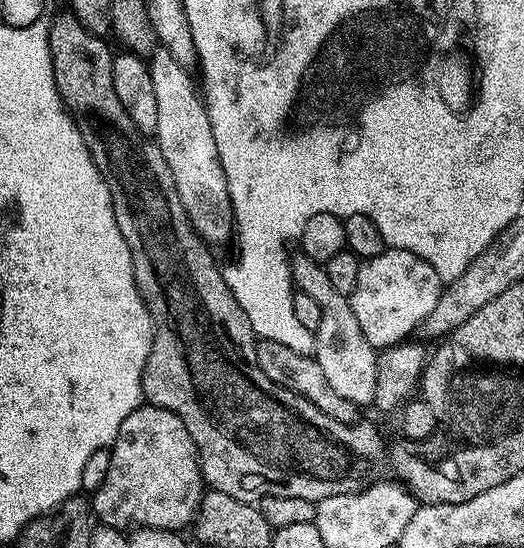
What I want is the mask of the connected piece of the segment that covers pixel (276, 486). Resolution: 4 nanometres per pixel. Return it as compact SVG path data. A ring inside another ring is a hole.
M71 16L60 18L57 22L53 21L48 27L48 43L52 53L56 91L59 92L60 99L64 101L68 113L73 115L78 123L80 135L84 137L84 143L88 149L88 157L98 168L98 172L110 192L112 211L114 212L114 220L118 224L118 232L122 232L122 240L126 240L126 244L130 248L132 275L136 281L136 288L140 293L140 301L143 302L149 316L152 318L152 347L148 353L148 364L142 372L142 380L140 381L143 401L149 406L166 408L170 412L174 412L174 416L178 416L178 420L182 420L190 440L196 446L196 457L200 464L201 479L205 483L209 482L207 485L211 489L222 492L226 496L234 496L234 500L256 504L266 496L302 496L302 500L317 503L321 502L323 498L338 496L339 494L350 494L361 489L369 481L368 473L384 458L384 438L380 435L379 428L372 422L357 420L349 424L326 416L326 412L314 408L314 404L310 404L310 400L306 400L301 394L295 394L294 391L288 389L287 385L280 383L279 386L278 383L272 382L271 376L264 374L263 368L256 363L258 339L252 333L250 320L246 316L246 312L242 312L242 308L234 300L232 289L226 284L221 267L219 265L217 267L212 266L212 258L208 255L209 247L205 245L200 235L192 229L192 223L189 222L188 214L182 208L176 185L170 176L170 170L159 146L156 145L151 137L145 136L137 130L136 125L130 120L130 116L122 108L122 104L114 92L114 80L112 79L113 51L108 50L108 46L104 41L105 39L101 35L92 34L78 19Z

